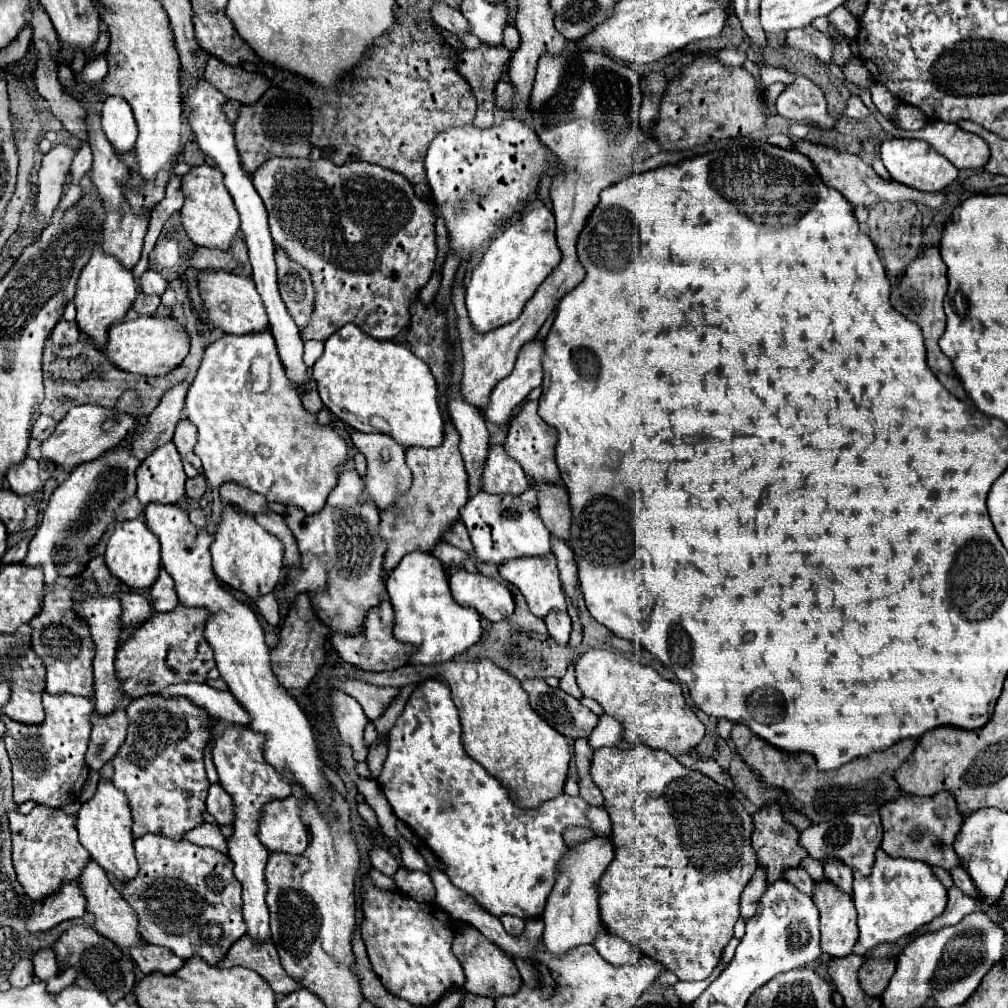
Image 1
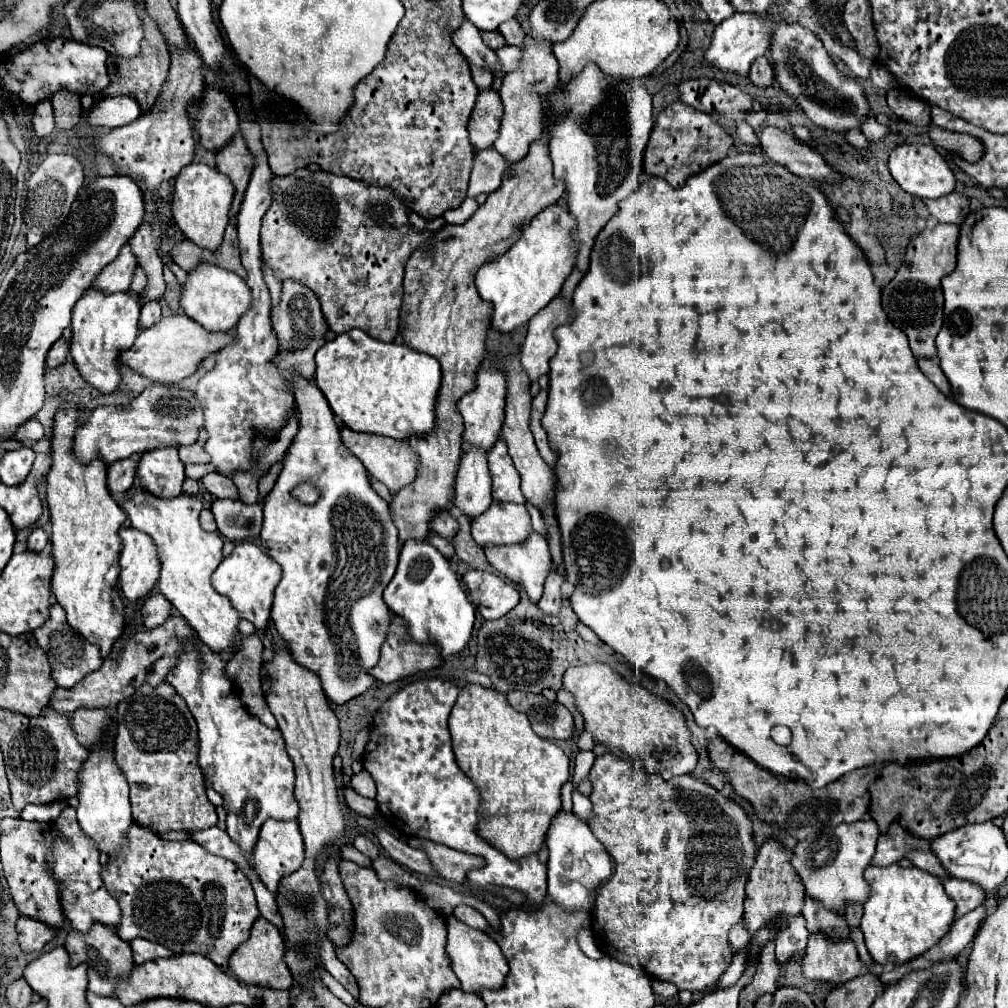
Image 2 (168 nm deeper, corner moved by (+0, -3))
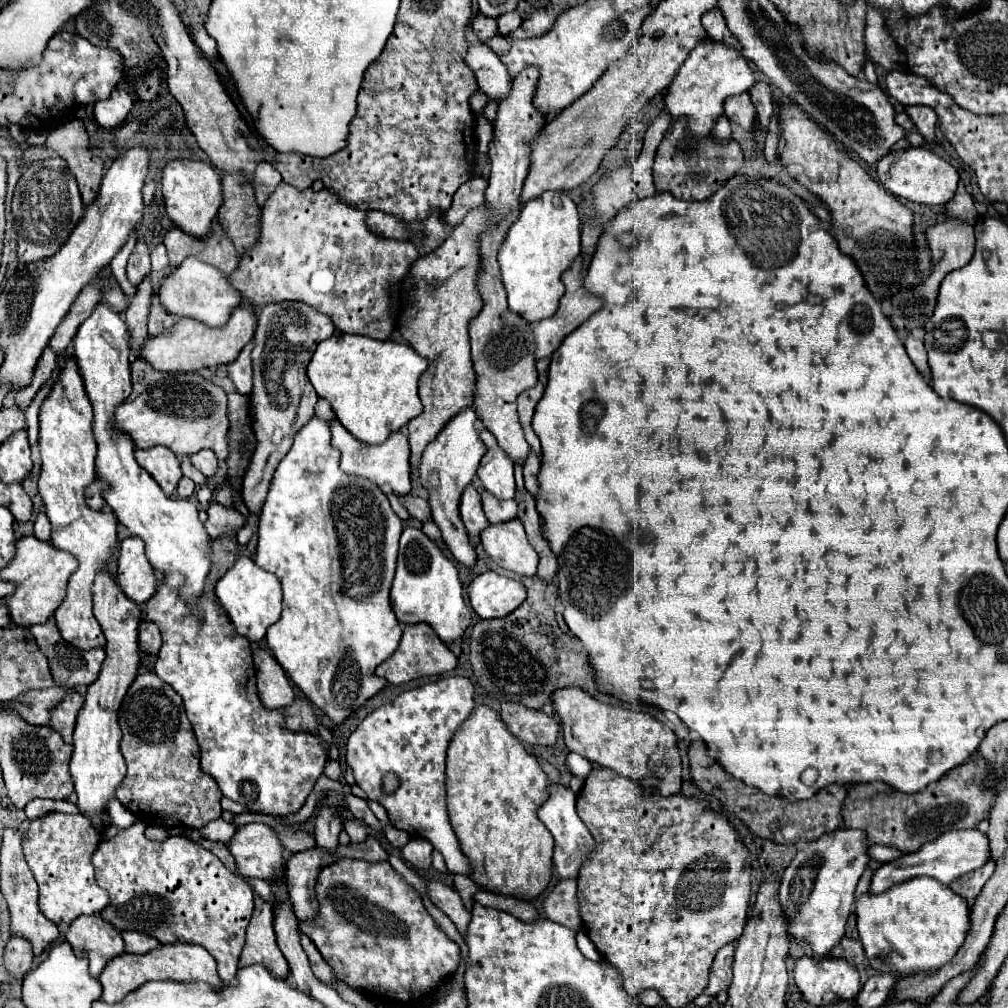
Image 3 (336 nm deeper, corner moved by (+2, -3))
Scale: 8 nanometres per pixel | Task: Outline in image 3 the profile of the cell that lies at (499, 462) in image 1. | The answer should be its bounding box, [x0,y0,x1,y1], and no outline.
[477,430,515,500]

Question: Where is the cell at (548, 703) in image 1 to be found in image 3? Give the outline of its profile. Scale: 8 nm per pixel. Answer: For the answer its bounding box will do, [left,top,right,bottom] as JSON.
[501,702,561,746]

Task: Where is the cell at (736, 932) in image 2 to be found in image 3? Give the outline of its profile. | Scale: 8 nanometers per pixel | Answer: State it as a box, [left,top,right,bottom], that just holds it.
[705,944,735,996]

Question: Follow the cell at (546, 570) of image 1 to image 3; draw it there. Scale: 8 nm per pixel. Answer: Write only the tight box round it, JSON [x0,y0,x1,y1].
[481,518,539,576]

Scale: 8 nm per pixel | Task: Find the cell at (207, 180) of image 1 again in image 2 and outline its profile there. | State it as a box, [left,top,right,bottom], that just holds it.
[171,164,235,250]

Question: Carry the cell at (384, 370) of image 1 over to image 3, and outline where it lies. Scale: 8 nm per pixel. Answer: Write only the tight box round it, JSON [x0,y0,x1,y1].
[307,334,427,444]

